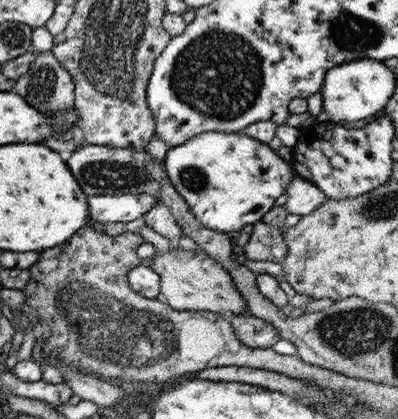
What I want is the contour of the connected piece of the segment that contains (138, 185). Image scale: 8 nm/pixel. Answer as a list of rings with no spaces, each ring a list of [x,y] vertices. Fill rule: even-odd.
[[[84,143],[72,151],[65,164],[86,196],[145,193],[156,197],[163,184],[163,177],[167,177],[163,162],[155,162],[148,147],[143,150],[125,150]]]

